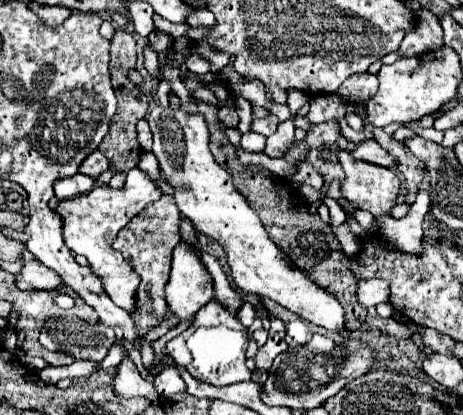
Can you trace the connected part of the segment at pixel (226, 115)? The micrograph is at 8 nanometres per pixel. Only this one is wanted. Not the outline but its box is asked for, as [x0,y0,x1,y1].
[219,106,239,128]

